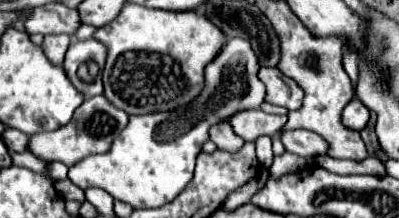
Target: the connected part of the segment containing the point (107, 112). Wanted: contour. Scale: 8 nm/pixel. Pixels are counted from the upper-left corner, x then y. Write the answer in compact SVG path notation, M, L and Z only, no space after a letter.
M95 96L95 98L87 98L73 114L71 122L61 126L59 130L53 132L41 132L41 134L33 134L29 140L29 150L33 154L37 154L39 158L53 162L59 160L67 166L77 164L79 160L83 160L85 156L91 154L105 154L109 152L113 140L117 138L117 134L121 134L121 130L127 126L129 122L129 114L125 114L123 110L115 108L105 96Z

